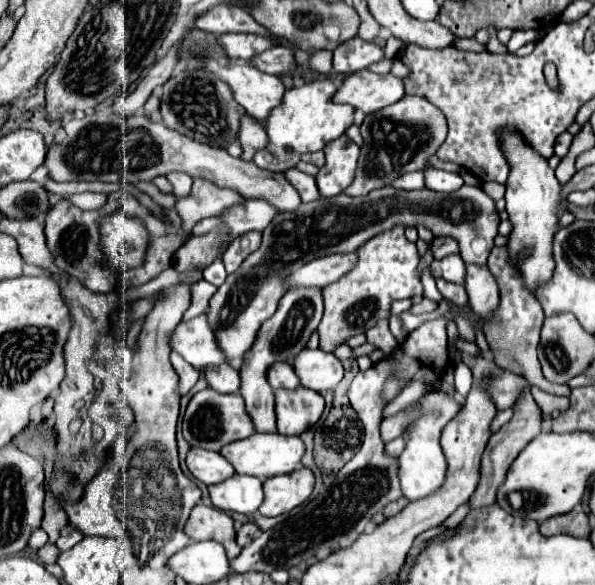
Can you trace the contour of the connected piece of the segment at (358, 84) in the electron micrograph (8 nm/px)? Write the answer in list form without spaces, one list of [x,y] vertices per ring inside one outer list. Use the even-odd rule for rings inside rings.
[[[363,70],[341,82],[339,90],[335,92],[335,102],[351,104],[365,114],[373,114],[389,104],[395,104],[401,96],[405,96],[401,78]]]

